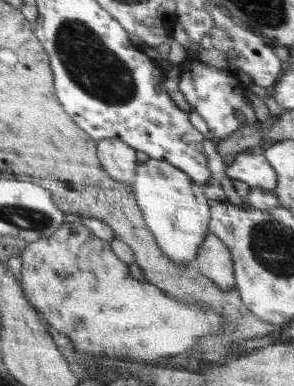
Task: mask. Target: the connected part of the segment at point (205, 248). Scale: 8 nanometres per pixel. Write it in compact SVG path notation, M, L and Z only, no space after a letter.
M209 232L199 245L194 266L223 290L234 289L235 275L230 250L214 233Z

